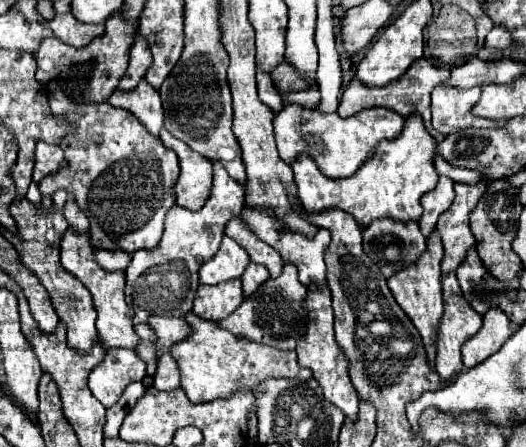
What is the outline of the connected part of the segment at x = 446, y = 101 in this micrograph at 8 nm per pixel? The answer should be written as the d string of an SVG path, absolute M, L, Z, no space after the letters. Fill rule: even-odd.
M435 87L431 93L431 113L433 129L441 135L455 133L467 127L503 127L507 121L491 121L483 117L473 117L471 109L479 101L479 87L457 89L457 87Z

